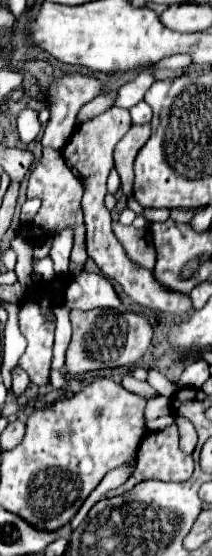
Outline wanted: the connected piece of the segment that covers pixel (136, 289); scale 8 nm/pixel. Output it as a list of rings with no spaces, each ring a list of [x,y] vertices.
[[[112,107],[108,111],[104,111],[102,115],[80,123],[76,127],[76,131],[72,133],[70,141],[66,143],[62,157],[68,163],[70,171],[82,181],[84,185],[84,199],[82,199],[82,209],[84,209],[84,221],[86,221],[86,251],[88,257],[92,257],[96,261],[96,265],[100,267],[100,271],[110,277],[116,279],[124,291],[138,301],[140,305],[148,307],[148,309],[158,309],[158,311],[166,311],[166,313],[174,313],[174,315],[190,315],[194,311],[194,305],[190,301],[188,295],[178,293],[168,289],[166,285],[162,285],[156,277],[154,271],[144,269],[142,265],[134,263],[124,247],[118,243],[118,239],[112,233],[110,227],[110,211],[104,207],[104,195],[106,195],[106,177],[114,165],[112,153],[114,147],[118,145],[118,141],[128,133],[128,129],[132,127],[132,119],[128,109],[120,109],[120,107]]]

